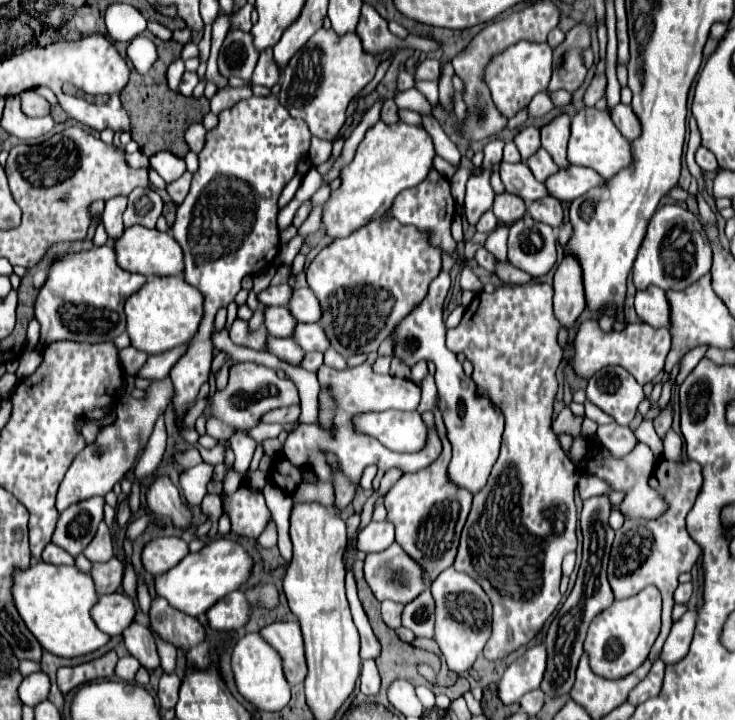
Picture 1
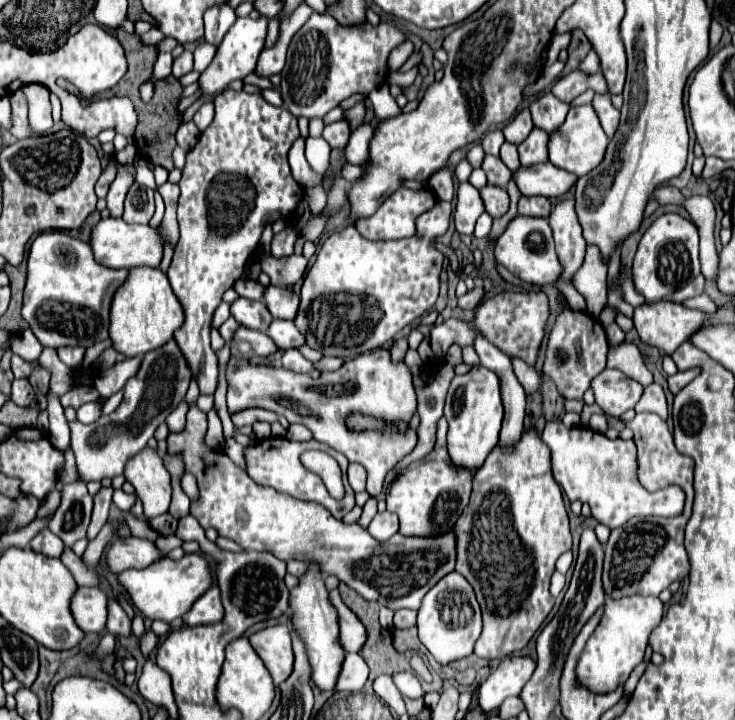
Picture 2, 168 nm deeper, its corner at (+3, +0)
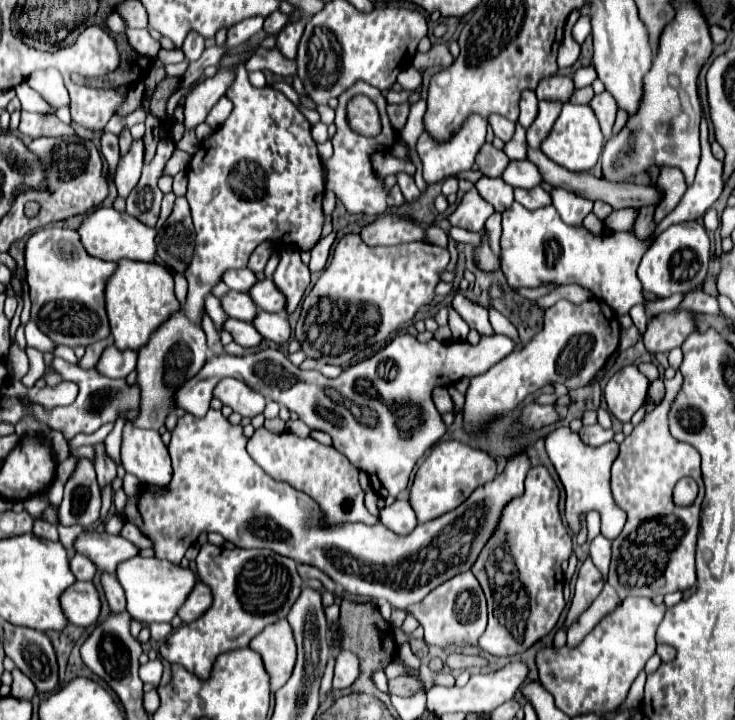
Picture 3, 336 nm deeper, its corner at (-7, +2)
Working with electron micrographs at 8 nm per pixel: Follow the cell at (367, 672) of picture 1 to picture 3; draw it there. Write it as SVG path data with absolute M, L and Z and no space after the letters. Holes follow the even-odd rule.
M341 652L335 660L335 676L333 676L333 690L347 688L359 676L359 660L351 652Z

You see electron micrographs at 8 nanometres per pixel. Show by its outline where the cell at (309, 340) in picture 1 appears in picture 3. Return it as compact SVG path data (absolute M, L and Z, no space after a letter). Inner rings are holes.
M259 310L255 320L251 322L251 326L267 340L273 340L273 342L287 342L289 340L289 322L285 316L281 314L271 314L271 312L263 312Z

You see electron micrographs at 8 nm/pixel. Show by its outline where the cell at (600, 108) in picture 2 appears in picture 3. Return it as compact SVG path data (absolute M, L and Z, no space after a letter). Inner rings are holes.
M603 92L599 96L593 96L593 100L589 102L589 106L593 108L597 120L599 120L599 126L601 126L601 132L605 136L605 140L611 138L611 128L613 128L613 122L615 122L615 116L617 116L617 104L615 100L611 98L609 92Z

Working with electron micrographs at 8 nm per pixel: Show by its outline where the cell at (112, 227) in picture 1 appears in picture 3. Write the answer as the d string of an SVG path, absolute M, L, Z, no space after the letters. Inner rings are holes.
M133 140L129 152L119 160L115 172L115 186L119 190L119 196L127 198L127 192L135 188L141 176L141 166L143 166L143 140Z

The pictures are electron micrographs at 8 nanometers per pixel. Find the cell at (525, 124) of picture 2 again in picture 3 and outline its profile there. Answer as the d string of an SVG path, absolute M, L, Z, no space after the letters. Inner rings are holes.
M523 90L521 92L519 108L521 108L519 124L523 124L525 128L529 128L531 122L535 120L535 116L537 116L537 98L535 98L535 92L533 90Z

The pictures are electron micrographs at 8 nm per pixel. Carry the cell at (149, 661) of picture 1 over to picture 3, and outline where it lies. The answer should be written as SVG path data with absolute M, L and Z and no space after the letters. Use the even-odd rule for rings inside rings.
M103 572L103 574L101 574L101 586L103 586L103 592L105 592L105 598L107 598L109 608L111 608L113 612L125 610L125 596L123 596L123 588L121 588L121 584L117 582L115 574Z

